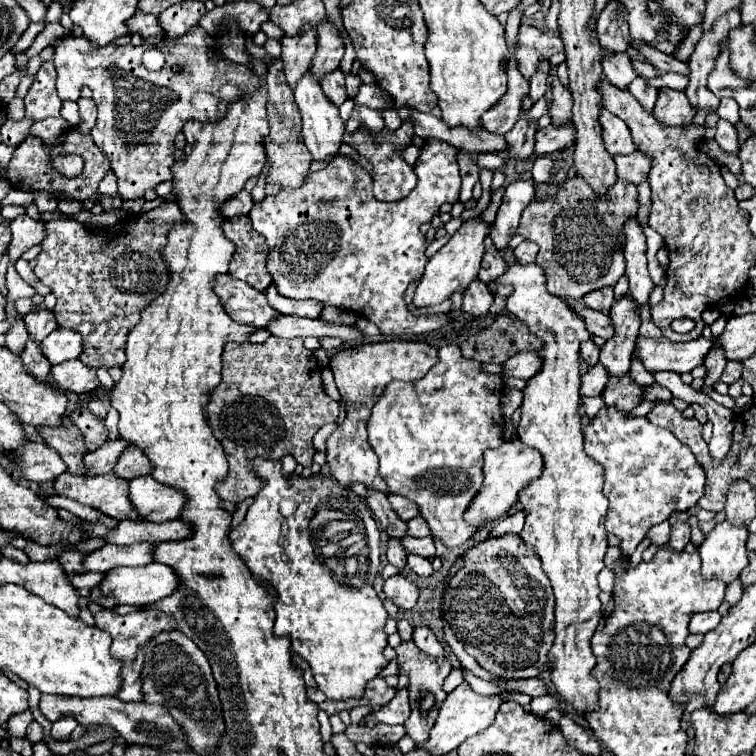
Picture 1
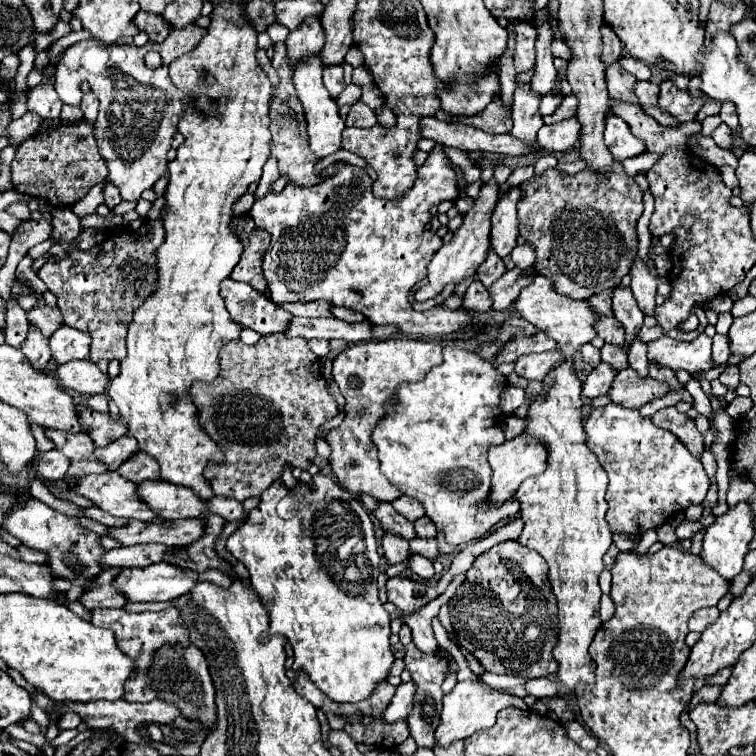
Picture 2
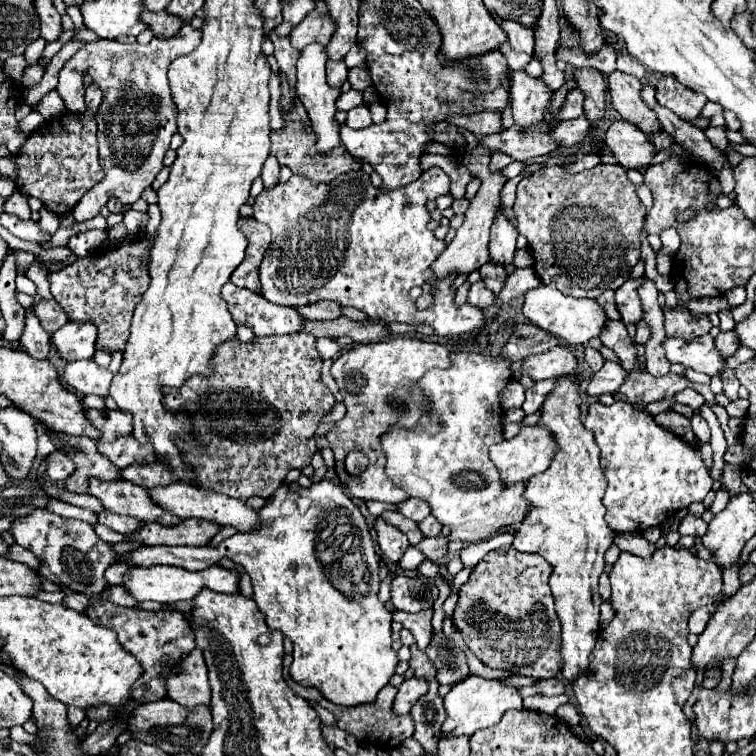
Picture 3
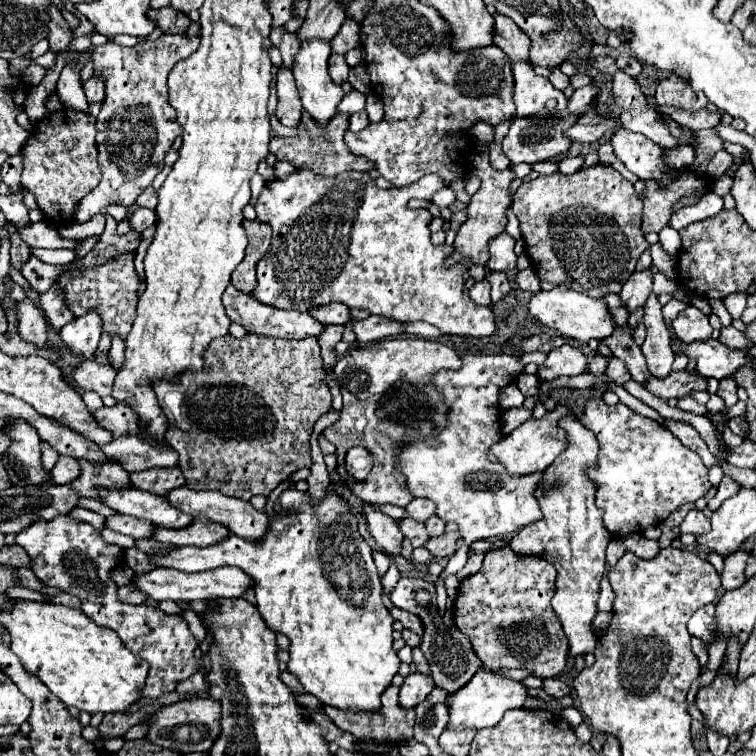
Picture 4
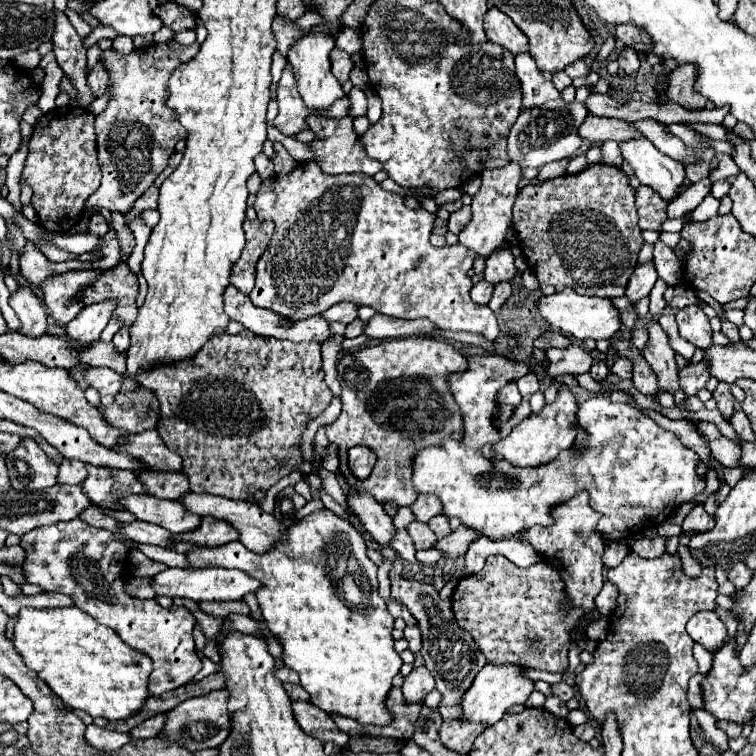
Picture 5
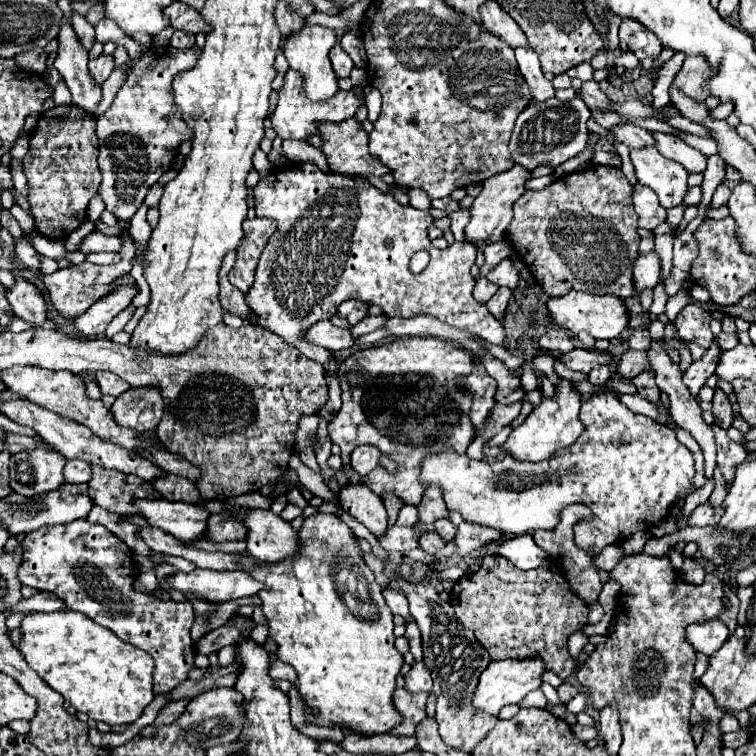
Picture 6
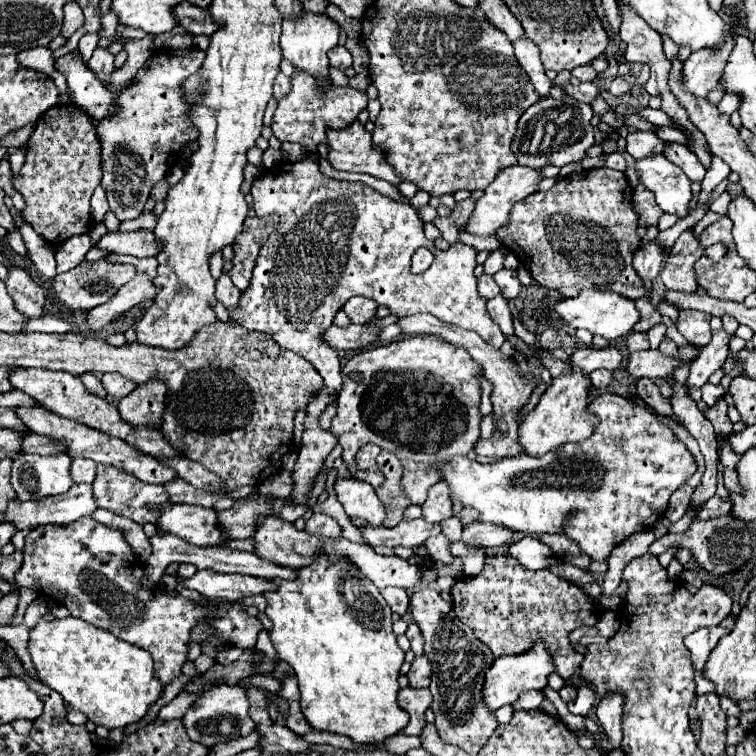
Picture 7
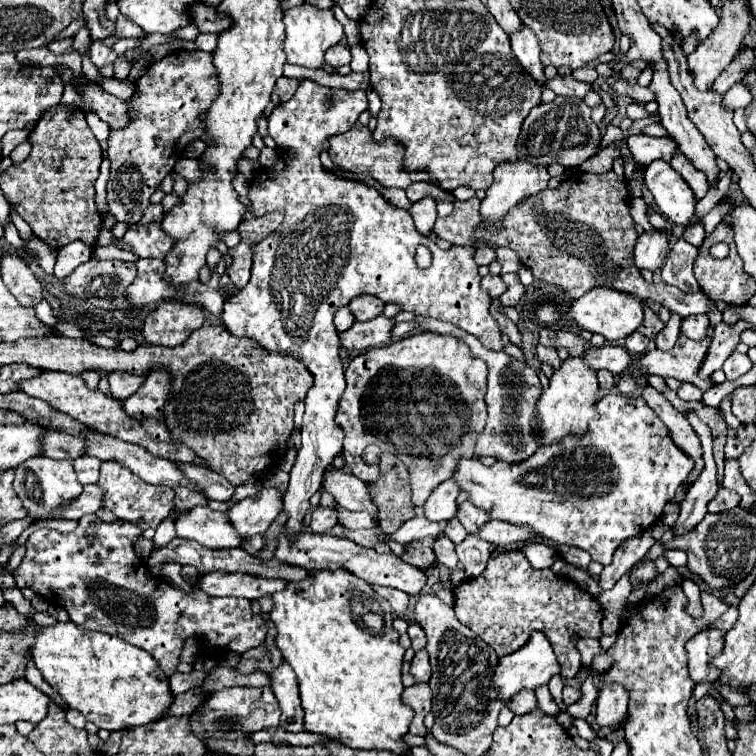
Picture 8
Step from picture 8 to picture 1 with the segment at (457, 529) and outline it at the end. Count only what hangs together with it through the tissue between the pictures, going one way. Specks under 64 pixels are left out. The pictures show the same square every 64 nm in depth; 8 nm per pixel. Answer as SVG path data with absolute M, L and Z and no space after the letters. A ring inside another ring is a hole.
M416 516L414 520L408 522L408 534L410 534L410 536L430 536L428 524L424 522L422 516Z

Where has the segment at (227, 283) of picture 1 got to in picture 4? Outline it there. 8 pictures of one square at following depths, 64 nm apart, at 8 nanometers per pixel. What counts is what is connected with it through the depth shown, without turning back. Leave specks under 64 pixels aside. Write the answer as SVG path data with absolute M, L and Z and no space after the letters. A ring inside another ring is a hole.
M232 284L226 288L222 300L224 300L224 308L226 308L226 314L230 316L230 320L236 324L242 324L250 334L274 336L274 338L298 338L300 340L304 336L320 336L324 330L324 326L318 320L314 320L308 312L282 310L282 308L272 308L268 304L260 304L254 296L240 292Z

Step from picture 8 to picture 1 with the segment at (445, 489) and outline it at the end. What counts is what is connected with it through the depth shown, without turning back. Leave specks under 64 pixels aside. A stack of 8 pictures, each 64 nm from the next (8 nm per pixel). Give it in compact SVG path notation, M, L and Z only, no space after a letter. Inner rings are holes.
M390 494L388 496L388 502L392 504L394 512L402 518L402 520L412 520L418 516L418 506L414 502L410 502L408 498L404 496L396 496L396 494Z

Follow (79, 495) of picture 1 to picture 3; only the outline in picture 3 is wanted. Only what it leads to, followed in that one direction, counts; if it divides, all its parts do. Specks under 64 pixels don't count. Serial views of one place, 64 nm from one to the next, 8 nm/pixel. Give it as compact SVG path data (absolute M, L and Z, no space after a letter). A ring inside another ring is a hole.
M88 480L88 494L96 496L108 512L134 516L142 522L160 522L166 526L182 522L182 518L162 510L148 500L146 488L140 488L128 480Z

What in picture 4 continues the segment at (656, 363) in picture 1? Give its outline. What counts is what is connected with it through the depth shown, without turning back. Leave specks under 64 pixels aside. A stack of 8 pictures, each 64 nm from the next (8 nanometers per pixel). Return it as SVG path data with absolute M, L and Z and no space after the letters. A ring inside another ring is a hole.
M708 338L704 342L682 342L672 340L672 352L684 354L690 362L696 364L696 370L706 378L724 378L732 376L740 366L744 366L748 360L744 360L744 350L730 350L724 348L718 340Z

